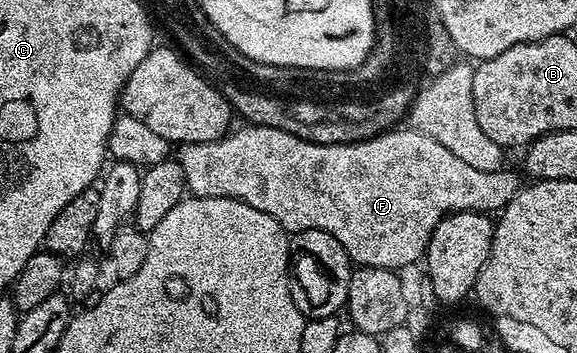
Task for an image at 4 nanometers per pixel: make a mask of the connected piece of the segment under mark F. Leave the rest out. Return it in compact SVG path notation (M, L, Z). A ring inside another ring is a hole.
M247 123L242 128L235 127L233 131L222 137L220 140L212 142L200 142L199 144L183 144L177 149L176 159L182 164L186 175L185 191L191 196L203 196L204 198L232 198L233 200L243 200L248 206L276 218L280 226L285 228L287 233L303 232L309 228L324 230L332 234L344 246L344 250L350 255L351 261L355 265L364 268L388 268L391 270L403 270L409 264L414 264L423 259L426 254L426 247L436 230L436 226L445 216L451 212L485 212L494 214L506 208L508 202L523 187L523 179L508 168L501 168L496 171L476 170L473 166L468 166L463 159L452 154L451 150L436 142L435 138L418 131L413 126L398 126L391 131L383 132L368 140L356 141L350 144L322 145L310 142L304 138L297 137L296 134L285 132L282 129L272 129L271 126L260 126Z

